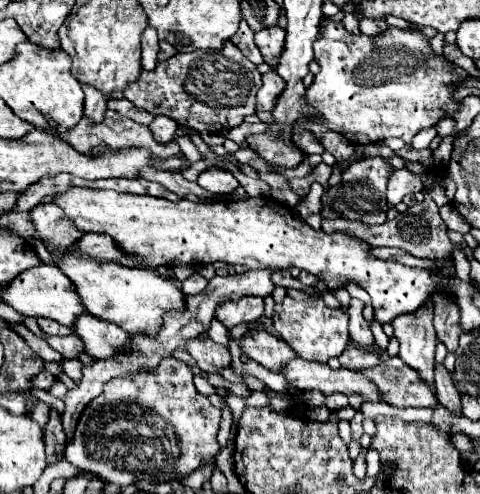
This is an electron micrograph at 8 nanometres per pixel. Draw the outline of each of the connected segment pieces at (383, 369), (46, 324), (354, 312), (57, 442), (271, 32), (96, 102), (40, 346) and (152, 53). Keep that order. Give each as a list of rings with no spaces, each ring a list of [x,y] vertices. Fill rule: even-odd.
[[[390,357],[376,367],[362,369],[366,377],[376,381],[384,393],[384,401],[396,407],[440,407],[436,393],[420,379],[416,369],[410,369],[400,357]]]
[[[38,317],[36,321],[38,321],[40,329],[46,331],[48,335],[68,335],[68,333],[72,333],[70,329],[64,329],[64,325],[56,325],[56,321],[48,321],[44,317]]]
[[[350,299],[350,309],[348,309],[348,315],[350,315],[350,339],[354,343],[366,347],[366,345],[374,343],[374,337],[372,337],[372,331],[368,327],[368,323],[362,317],[362,309],[364,309],[364,303],[360,299]]]
[[[50,409],[50,421],[44,429],[44,441],[46,441],[46,459],[48,465],[54,465],[56,461],[64,459],[64,443],[66,443],[66,435],[62,429],[62,421],[60,421],[60,413]]]
[[[276,25],[276,27],[268,27],[262,29],[260,33],[256,33],[256,45],[264,57],[264,61],[276,69],[284,51],[284,31]]]
[[[84,87],[84,95],[86,95],[84,117],[88,117],[92,123],[100,123],[104,119],[106,109],[108,109],[104,95],[96,93],[96,89],[92,89],[92,87]]]
[[[10,325],[14,331],[18,331],[22,337],[26,337],[26,341],[30,343],[30,347],[40,355],[40,357],[44,357],[46,361],[58,361],[58,363],[62,363],[64,361],[64,357],[56,351],[56,349],[52,349],[44,339],[40,339],[40,337],[36,337],[32,331],[28,331],[24,325]]]
[[[146,27],[142,33],[142,67],[152,71],[158,63],[158,37],[152,27]]]

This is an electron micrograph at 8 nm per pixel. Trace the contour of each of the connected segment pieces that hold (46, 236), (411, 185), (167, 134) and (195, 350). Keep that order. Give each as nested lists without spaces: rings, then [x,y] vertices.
[[[52,203],[36,205],[28,211],[28,215],[34,225],[32,239],[42,241],[46,247],[68,249],[74,241],[78,241],[82,237],[82,233],[72,229],[72,225],[68,225],[64,213],[60,209],[56,209],[56,205],[52,205]]]
[[[398,169],[396,173],[392,173],[392,181],[388,181],[388,189],[386,189],[388,205],[392,207],[400,203],[404,195],[418,193],[422,189],[424,189],[424,183],[418,173],[412,173],[410,169]]]
[[[158,115],[154,117],[154,121],[150,123],[150,131],[154,133],[156,141],[160,143],[168,143],[168,141],[174,141],[176,139],[176,121],[164,117],[164,115]]]
[[[188,341],[188,353],[196,359],[202,373],[216,373],[230,365],[230,351],[214,341]]]

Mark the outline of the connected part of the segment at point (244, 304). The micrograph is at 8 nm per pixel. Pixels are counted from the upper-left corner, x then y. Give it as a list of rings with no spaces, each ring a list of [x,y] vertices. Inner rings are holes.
[[[246,295],[240,299],[230,299],[218,305],[216,317],[230,329],[240,323],[250,323],[254,319],[260,319],[264,313],[264,299]]]

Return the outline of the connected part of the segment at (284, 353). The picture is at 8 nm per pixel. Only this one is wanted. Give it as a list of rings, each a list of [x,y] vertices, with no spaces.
[[[264,329],[242,337],[240,345],[242,345],[242,353],[246,353],[250,359],[258,361],[260,365],[264,365],[274,373],[282,373],[286,363],[298,357],[298,353],[294,353],[294,349],[284,339],[270,335]]]

